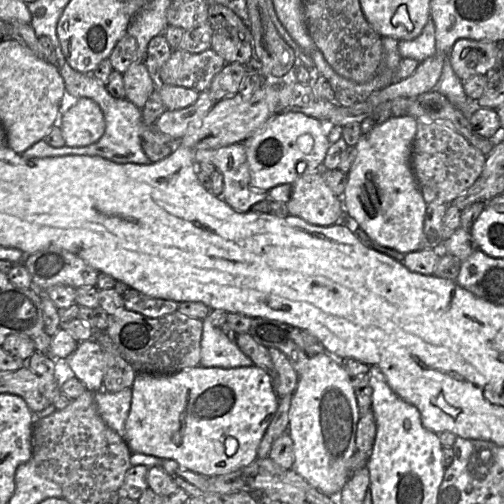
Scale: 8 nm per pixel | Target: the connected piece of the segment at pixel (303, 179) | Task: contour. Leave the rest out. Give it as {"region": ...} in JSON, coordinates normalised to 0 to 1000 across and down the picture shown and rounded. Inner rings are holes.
{"region":[[[633,339],[595,345],[579,363],[579,385],[567,409],[575,427],[621,446],[653,448],[683,440],[679,397],[651,371]]]}

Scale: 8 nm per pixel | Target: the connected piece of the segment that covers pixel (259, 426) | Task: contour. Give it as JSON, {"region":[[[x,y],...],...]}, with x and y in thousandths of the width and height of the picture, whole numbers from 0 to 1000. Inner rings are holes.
{"region":[[[506,724],[466,730],[389,726],[361,734],[349,742],[329,746],[272,738],[260,772],[260,810],[248,837],[246,873],[262,899],[280,899],[319,911],[345,913],[355,919],[359,927],[409,946],[425,946],[460,938],[500,921],[510,911],[510,895],[516,877],[552,812],[552,786],[544,776],[540,750],[534,742],[530,742],[528,736]],[[454,869],[460,869],[470,877],[470,891],[460,903],[454,903],[448,897],[448,883]]]}

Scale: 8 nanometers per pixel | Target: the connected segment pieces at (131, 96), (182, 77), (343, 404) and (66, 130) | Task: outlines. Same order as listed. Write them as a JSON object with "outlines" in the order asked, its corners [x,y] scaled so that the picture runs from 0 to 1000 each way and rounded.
{"outlines":[[[[268,123],[244,145],[248,192],[282,216],[310,177],[308,165],[284,123]]],[[[421,95],[399,105],[343,99],[315,143],[321,167],[359,171],[391,183],[413,179],[448,123]]],[[[645,698],[613,710],[609,734],[593,746],[589,768],[579,782],[569,851],[581,875],[581,933],[621,968],[665,992],[692,950],[690,923],[708,895],[706,857],[714,833],[698,748],[675,716],[683,714]]],[[[133,188],[121,204],[121,236],[115,244],[125,272],[129,290],[135,292],[165,292],[192,282],[208,262],[210,246],[204,222],[196,208],[179,194],[137,194]]]]}

